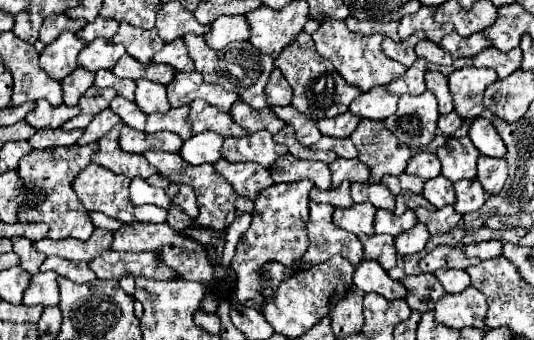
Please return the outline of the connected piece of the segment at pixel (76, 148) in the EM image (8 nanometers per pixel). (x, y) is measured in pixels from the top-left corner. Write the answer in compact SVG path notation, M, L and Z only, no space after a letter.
M97 143L93 145L69 145L69 147L53 147L53 149L33 149L29 155L25 155L19 163L19 175L23 185L29 191L45 191L47 201L39 205L37 209L27 209L19 211L19 221L21 223L47 223L49 225L49 239L65 239L65 237L75 237L75 239L89 239L93 233L93 223L89 217L89 211L81 207L81 201L77 199L77 193L73 191L73 179L79 175L83 167L91 163L91 155L97 151Z

